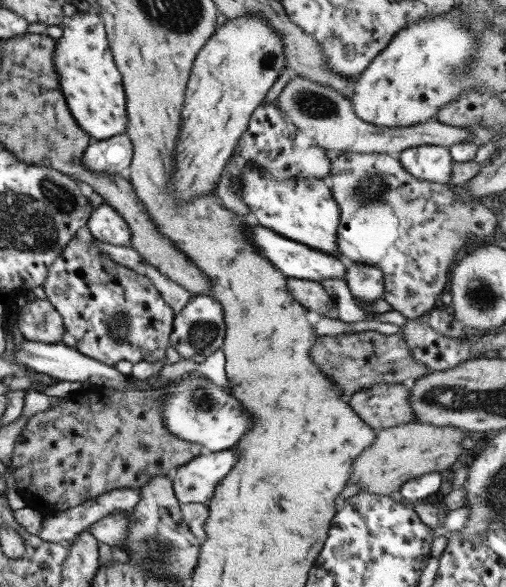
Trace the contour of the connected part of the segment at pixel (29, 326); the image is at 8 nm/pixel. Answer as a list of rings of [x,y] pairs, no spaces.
[[[34,299],[17,312],[22,335],[31,341],[60,343],[66,332],[62,315],[48,299]]]

